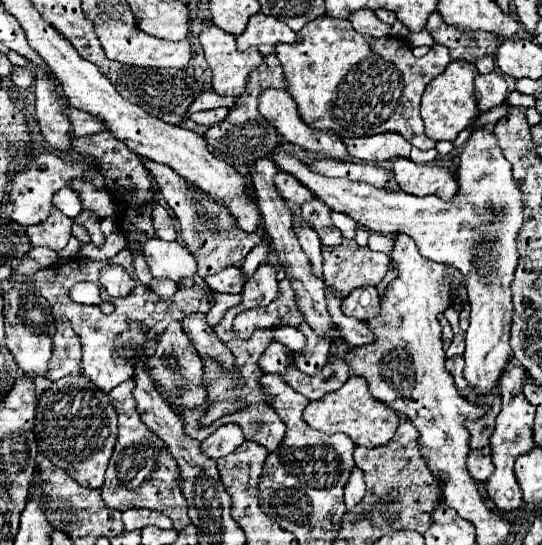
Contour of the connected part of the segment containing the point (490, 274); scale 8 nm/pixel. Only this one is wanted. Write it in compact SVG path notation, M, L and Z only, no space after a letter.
M484 127L472 131L460 154L458 193L450 201L436 195L416 197L404 191L386 191L366 183L316 175L302 161L282 153L272 155L272 159L282 171L308 185L308 189L330 209L350 215L358 225L376 233L408 233L416 241L422 257L454 265L462 273L470 303L464 377L478 393L488 393L496 387L506 361L512 357L508 343L512 321L510 281L518 265L516 233L522 227L522 195L512 179L512 165L504 159L496 137Z

